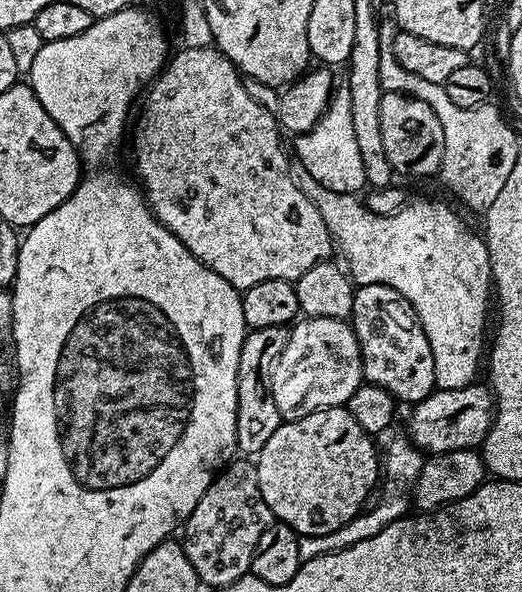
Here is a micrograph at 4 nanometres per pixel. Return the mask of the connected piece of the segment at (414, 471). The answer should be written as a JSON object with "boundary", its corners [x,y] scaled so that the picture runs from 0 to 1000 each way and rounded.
{"boundary":[[[766,738],[766,742],[753,743],[743,752],[741,764],[736,760],[730,769],[730,796],[738,809],[743,809],[743,816],[732,818],[728,851],[707,867],[688,868],[676,880],[653,887],[653,894],[638,894],[638,900],[577,904],[573,907],[575,946],[586,948],[617,938],[634,938],[640,931],[651,931],[669,921],[684,921],[684,914],[707,914],[707,907],[722,907],[722,900],[730,900],[738,887],[774,875],[782,868],[780,855],[782,860],[789,855],[789,824],[801,811],[812,780],[812,764],[805,762],[785,742]]]}

